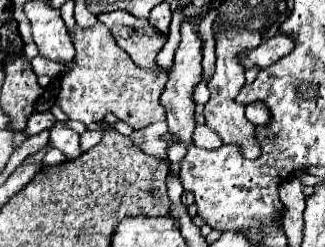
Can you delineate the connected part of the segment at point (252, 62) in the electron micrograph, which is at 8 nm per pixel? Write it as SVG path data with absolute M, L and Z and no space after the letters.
M274 34L272 38L264 40L258 48L250 50L244 58L242 58L242 66L250 68L250 66L258 66L258 68L268 68L270 64L274 64L276 60L284 58L286 54L290 54L294 48L294 38L290 34Z

